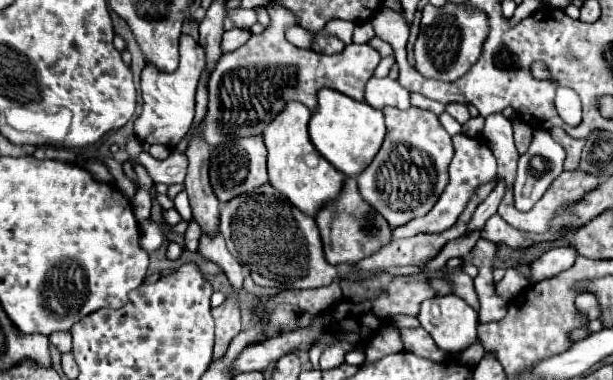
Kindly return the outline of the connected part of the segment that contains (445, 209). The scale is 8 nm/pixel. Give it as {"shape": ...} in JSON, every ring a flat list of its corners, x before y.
{"shape":[[460,132,460,134,452,136,452,142,454,142,454,158,450,164,450,184,446,186,446,190,438,198,436,206,426,216,394,228,394,238,408,238,408,236,414,236,420,232,442,232,442,230,452,228,454,222,458,220,458,216,462,214,464,204,468,204,472,190,476,190,476,188,480,188,496,178,496,174,498,174,496,158,494,158,490,146,482,138,470,138,470,136]]}

